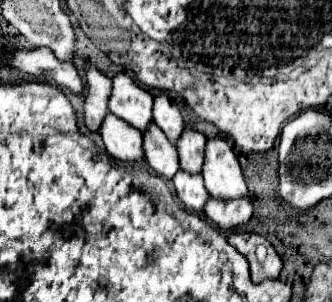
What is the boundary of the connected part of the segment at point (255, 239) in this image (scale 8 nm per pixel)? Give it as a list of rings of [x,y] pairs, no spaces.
[[[233,233],[229,243],[247,257],[251,265],[253,283],[263,283],[267,279],[277,279],[281,273],[281,257],[273,245],[257,233]]]

